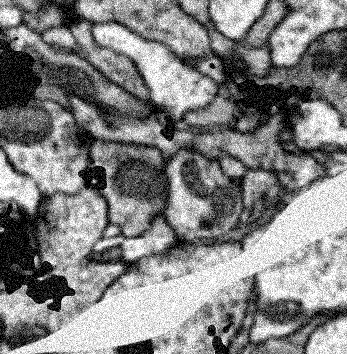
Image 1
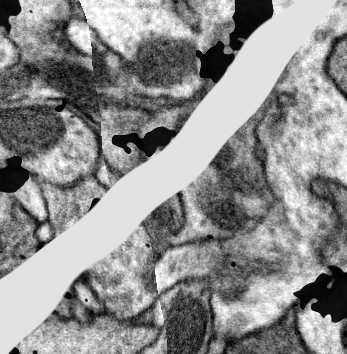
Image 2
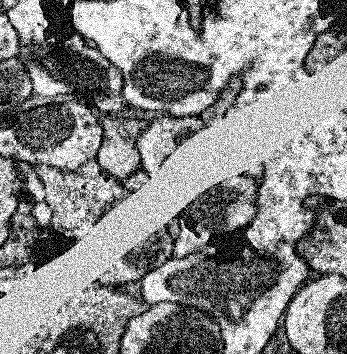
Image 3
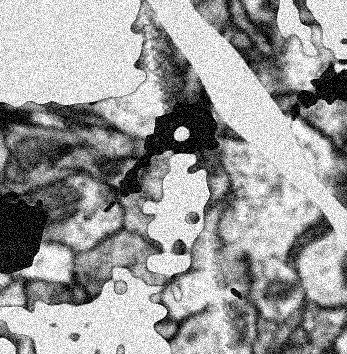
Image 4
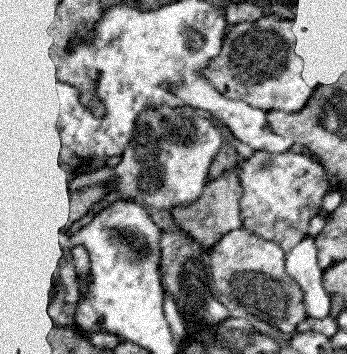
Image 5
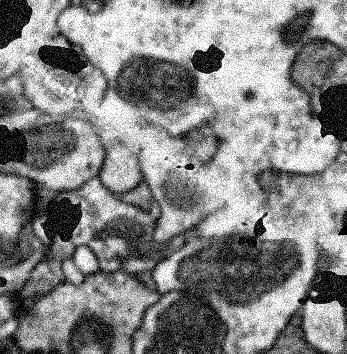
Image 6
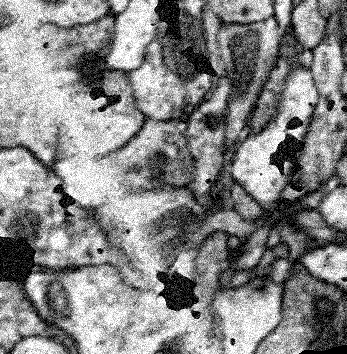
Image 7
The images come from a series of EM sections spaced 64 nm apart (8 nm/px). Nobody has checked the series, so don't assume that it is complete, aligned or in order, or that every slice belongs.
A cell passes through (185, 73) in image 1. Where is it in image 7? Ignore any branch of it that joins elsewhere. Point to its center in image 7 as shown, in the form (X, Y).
(262, 163)

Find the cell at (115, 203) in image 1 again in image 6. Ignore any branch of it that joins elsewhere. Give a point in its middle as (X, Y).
(120, 175)

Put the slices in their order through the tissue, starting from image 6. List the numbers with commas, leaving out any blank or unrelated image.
6, 3, 2, 5, 4, 7, 1

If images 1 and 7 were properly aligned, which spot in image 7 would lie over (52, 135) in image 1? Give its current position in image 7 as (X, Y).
(178, 80)

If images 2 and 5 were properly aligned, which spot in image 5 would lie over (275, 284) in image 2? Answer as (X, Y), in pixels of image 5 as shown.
(159, 37)

